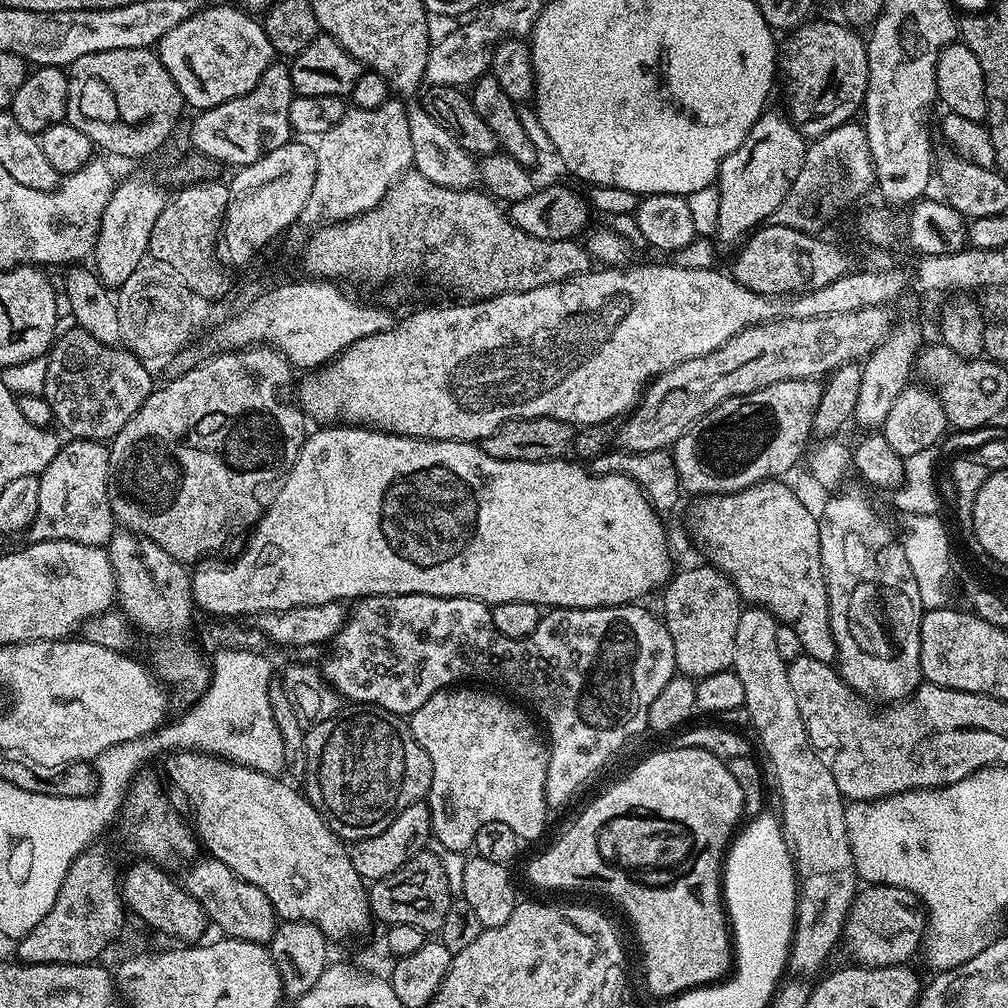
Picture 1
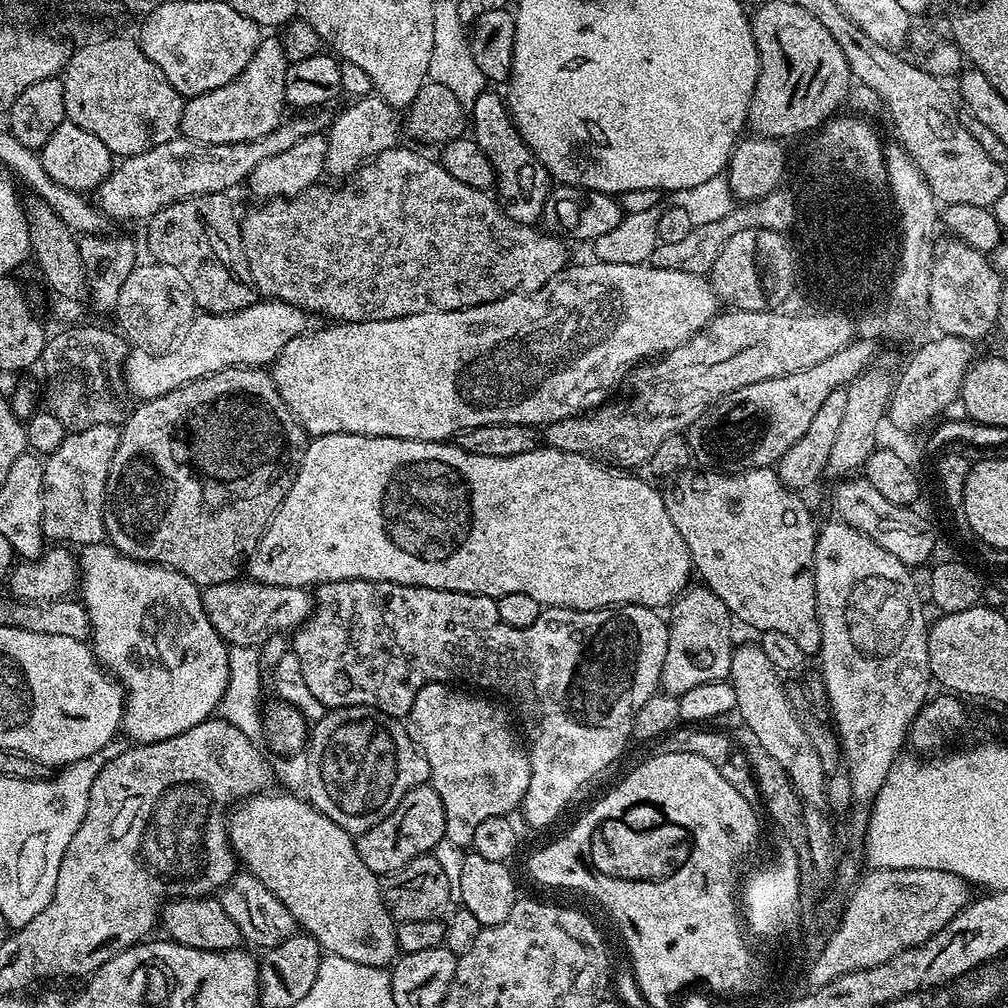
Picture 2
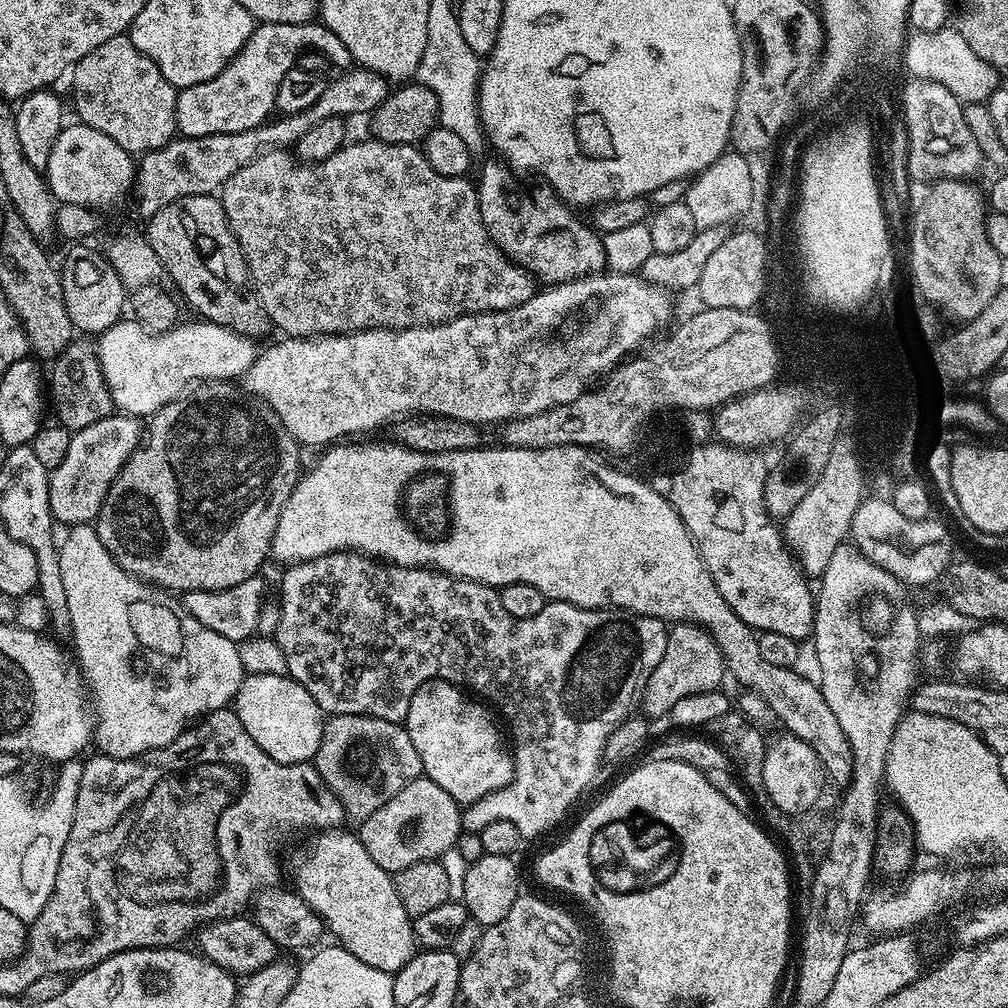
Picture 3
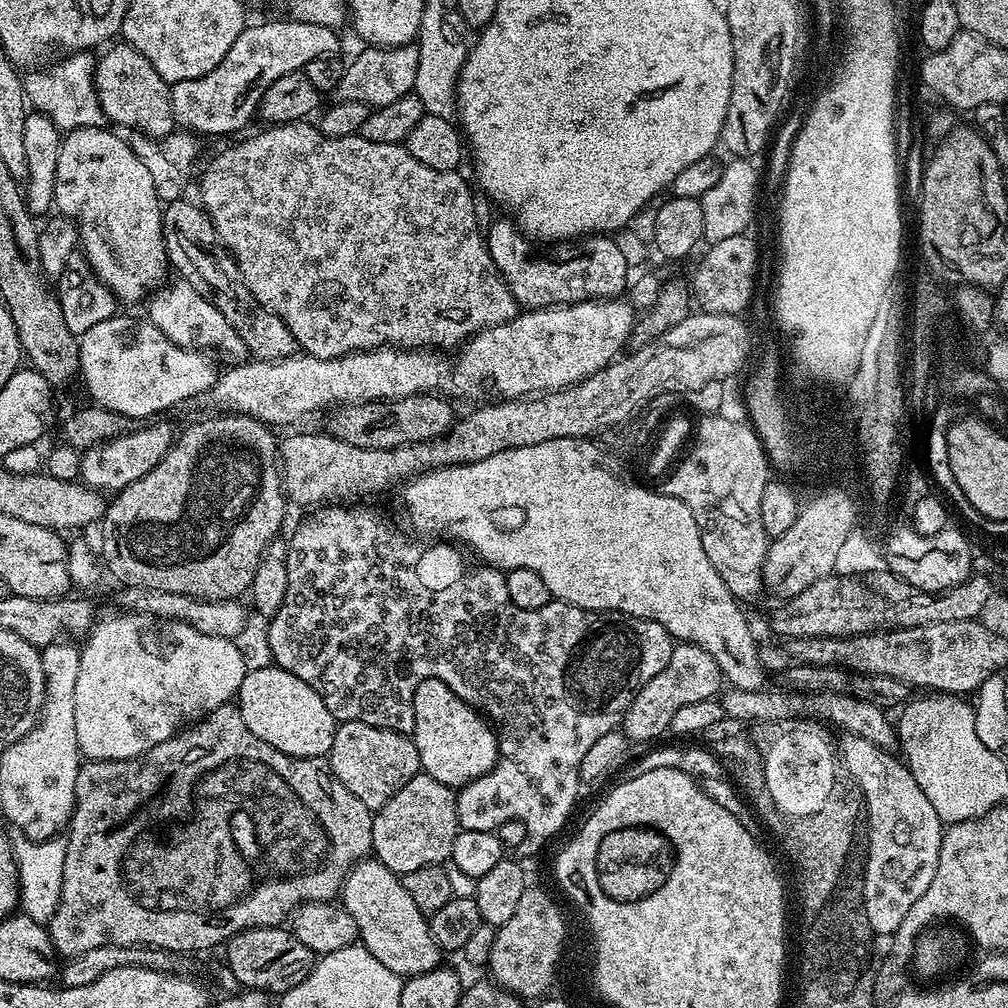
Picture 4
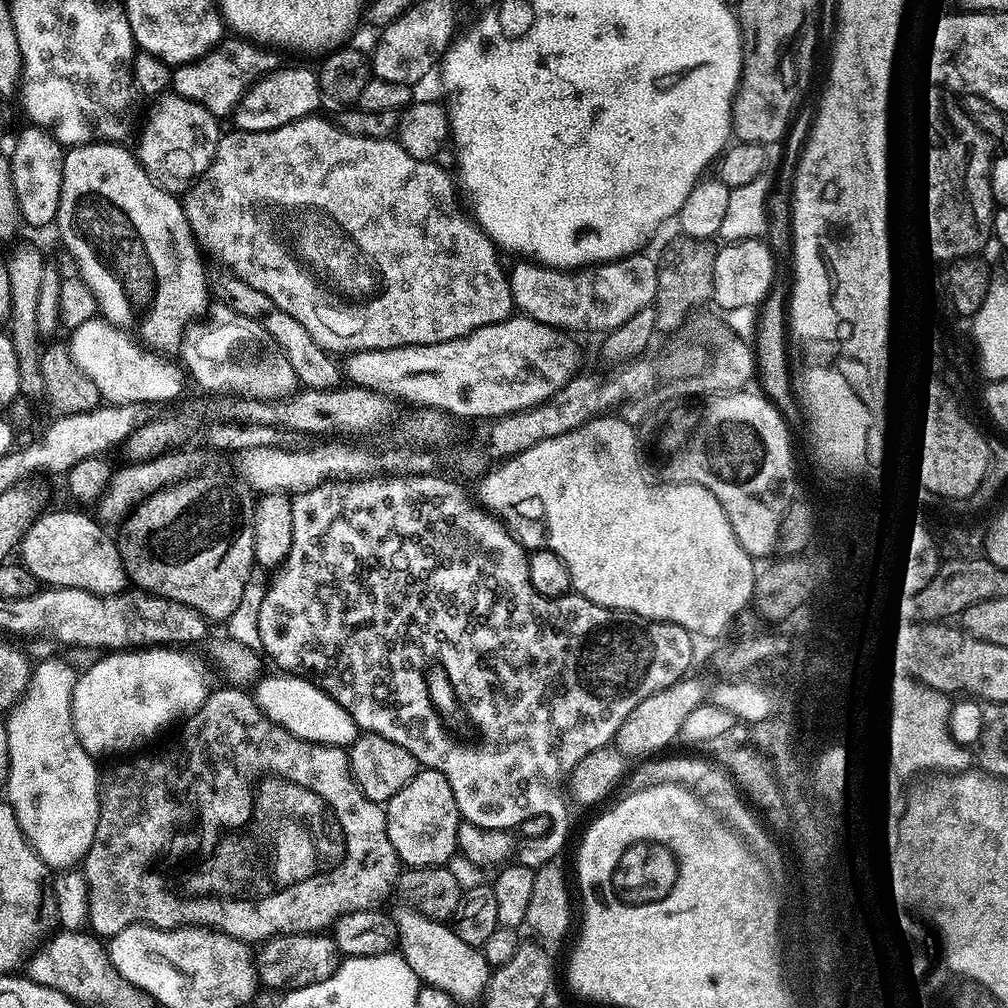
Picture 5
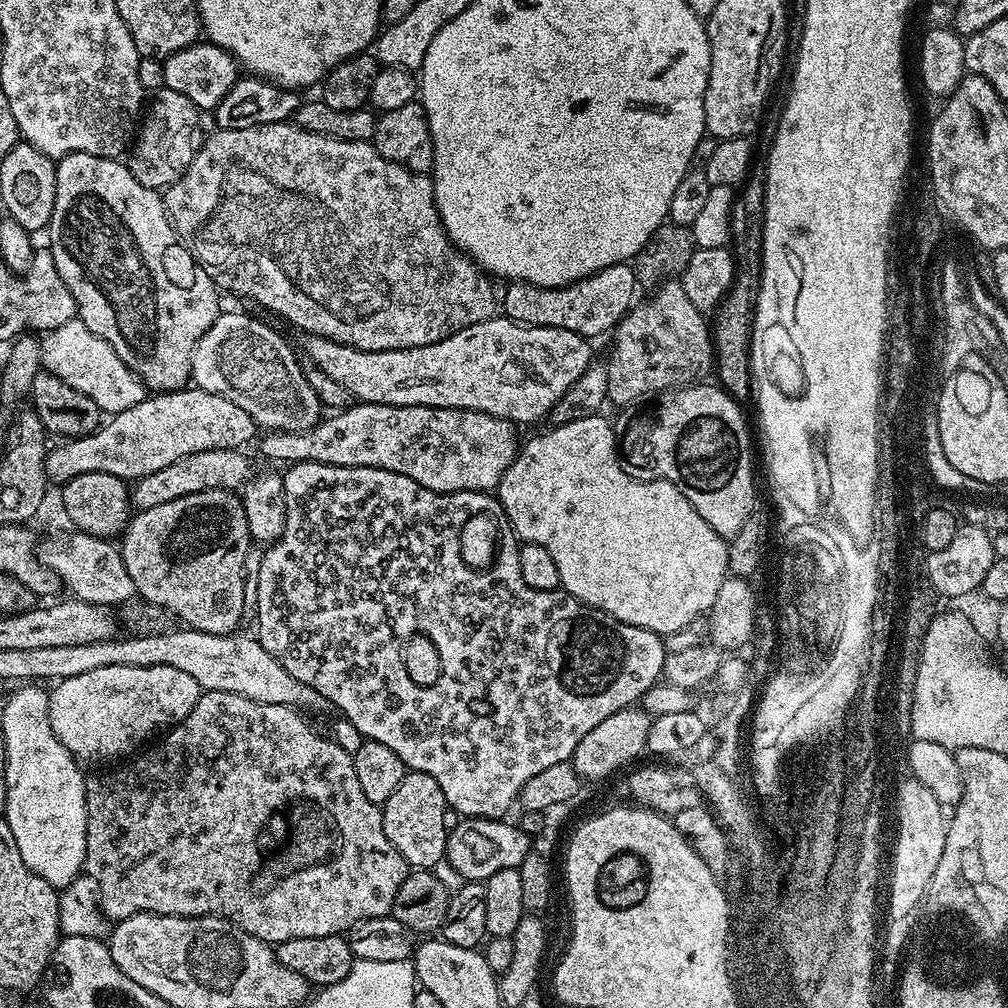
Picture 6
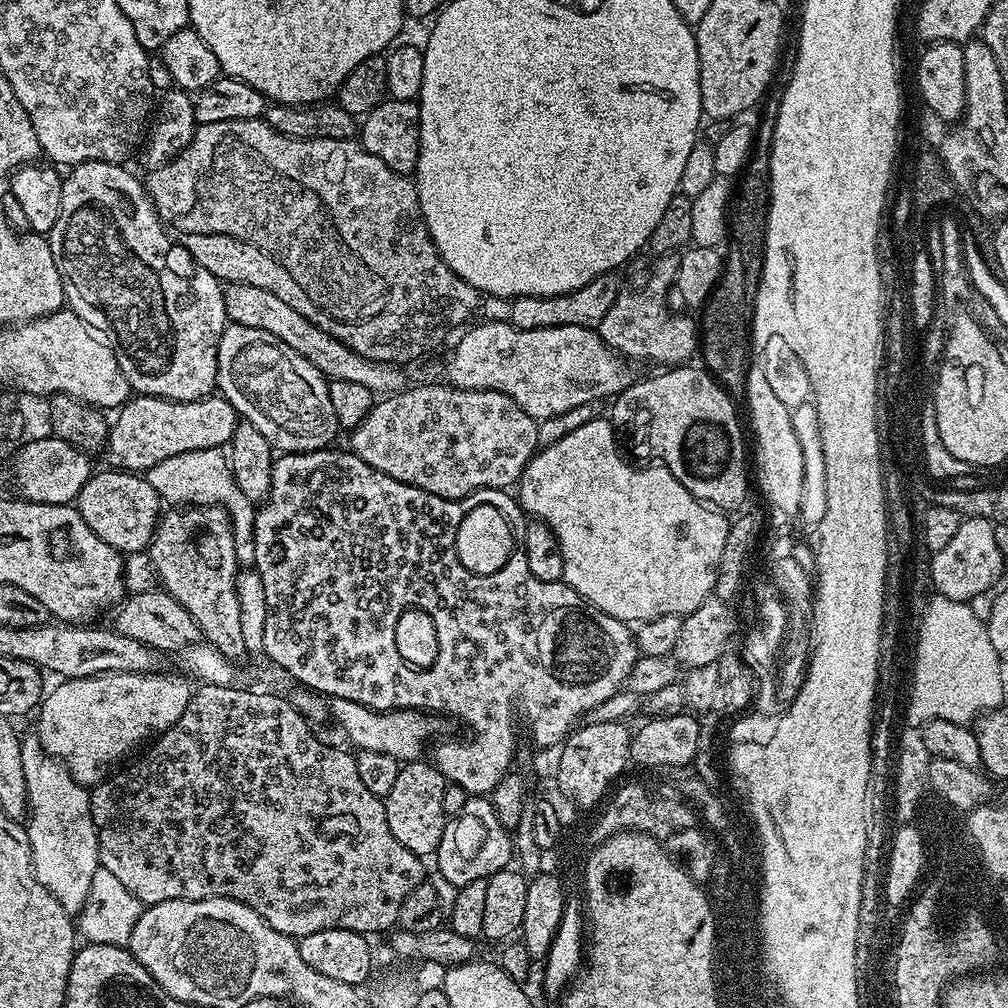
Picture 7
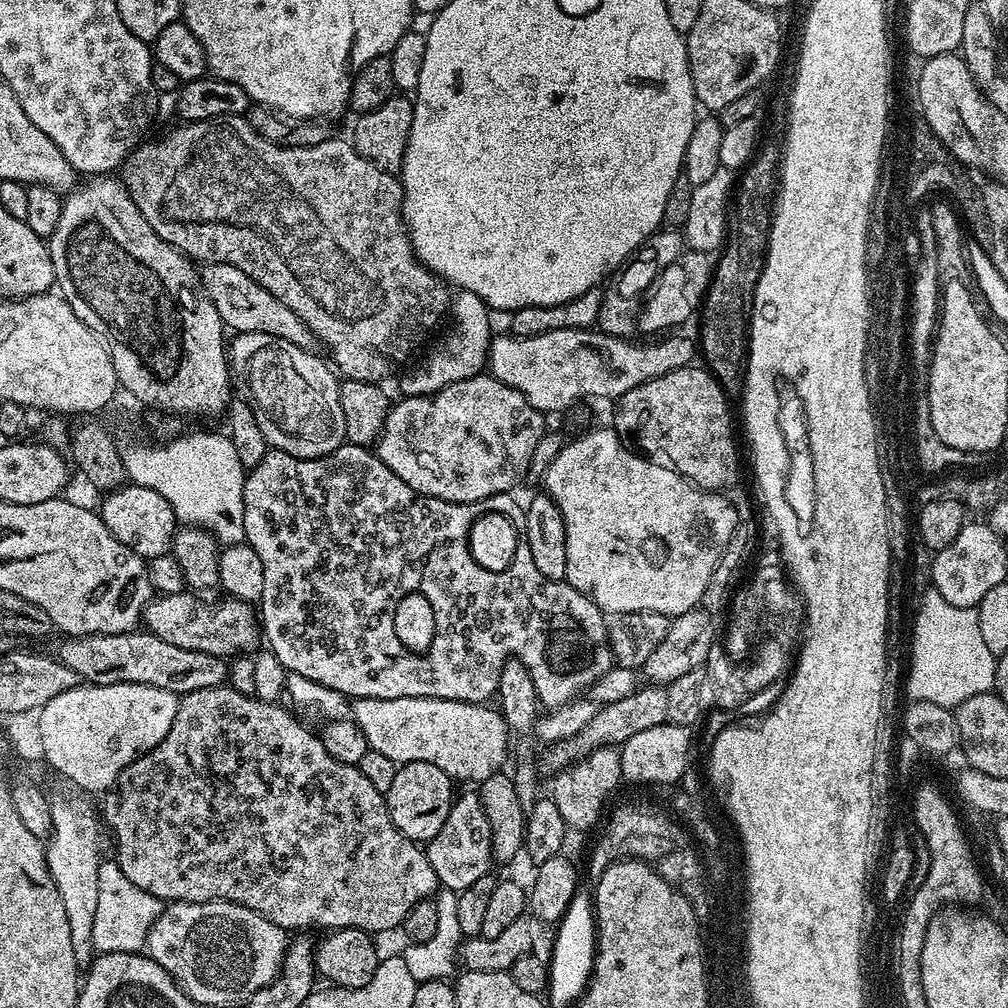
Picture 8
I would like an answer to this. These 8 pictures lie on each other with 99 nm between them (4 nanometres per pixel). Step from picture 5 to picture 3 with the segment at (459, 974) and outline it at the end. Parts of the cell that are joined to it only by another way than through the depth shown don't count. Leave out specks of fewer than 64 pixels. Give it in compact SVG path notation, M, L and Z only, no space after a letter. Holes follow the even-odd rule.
M329 828L315 833L316 836L304 848L300 861L296 864L296 885L294 891L304 900L310 910L314 910L324 922L339 947L345 948L358 962L366 962L366 966L374 966L374 970L382 970L395 974L410 962L410 958L418 951L416 935L412 929L413 917L402 906L396 893L393 873L382 870L374 858L370 858L366 846L362 846L359 835L355 831L344 832L340 828Z

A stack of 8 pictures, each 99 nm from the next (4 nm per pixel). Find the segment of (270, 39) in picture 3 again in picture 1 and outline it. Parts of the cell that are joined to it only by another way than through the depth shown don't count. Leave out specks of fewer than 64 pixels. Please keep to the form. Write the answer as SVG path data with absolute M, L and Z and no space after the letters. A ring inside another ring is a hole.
M273 62L262 74L258 86L244 96L230 98L230 102L222 102L213 108L206 108L195 113L196 121L192 124L192 144L201 156L209 156L212 160L224 164L243 166L253 164L270 150L278 150L278 146L289 143L294 133L290 124L290 102L294 97L292 91L292 73L284 62Z

